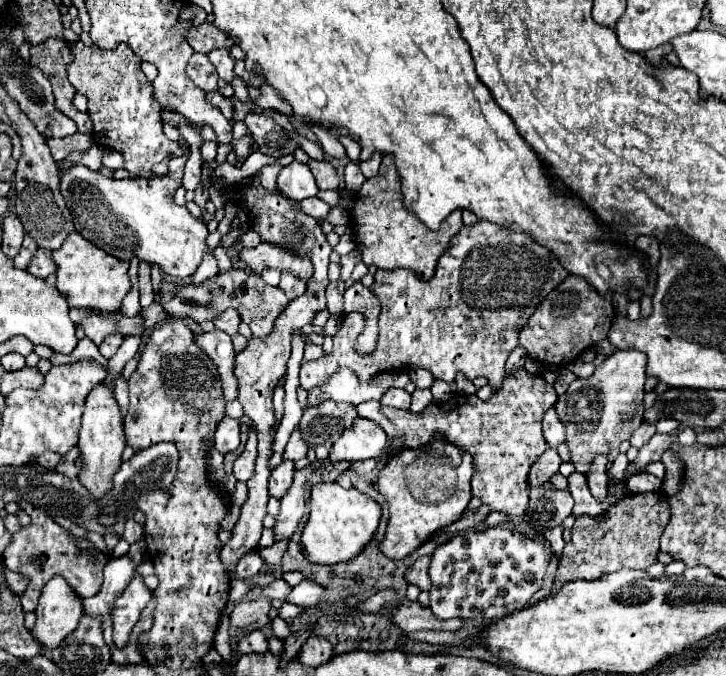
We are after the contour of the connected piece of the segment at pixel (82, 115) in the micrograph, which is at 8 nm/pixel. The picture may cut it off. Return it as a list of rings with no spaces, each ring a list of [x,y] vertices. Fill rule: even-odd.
[[[47,38],[39,46],[31,48],[31,62],[51,82],[55,108],[59,108],[65,116],[73,118],[79,132],[91,134],[93,132],[93,124],[89,120],[89,114],[87,112],[79,112],[71,104],[76,91],[71,82],[67,80],[67,66],[73,62],[73,54],[71,54],[67,42],[65,40],[57,40],[57,38]]]

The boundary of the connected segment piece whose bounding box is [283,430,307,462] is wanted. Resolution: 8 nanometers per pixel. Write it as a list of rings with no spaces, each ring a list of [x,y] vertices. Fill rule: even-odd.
[[[295,430],[295,432],[291,434],[291,440],[289,440],[287,446],[285,446],[283,460],[293,460],[293,462],[297,462],[297,460],[301,460],[305,454],[307,454],[307,448],[305,448],[305,444],[301,444],[301,436],[297,436],[297,430]]]

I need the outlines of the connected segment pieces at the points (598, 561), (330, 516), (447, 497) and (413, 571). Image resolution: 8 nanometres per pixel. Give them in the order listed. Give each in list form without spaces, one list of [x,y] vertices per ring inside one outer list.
[[[645,492],[631,494],[617,506],[607,510],[607,518],[597,522],[591,516],[579,516],[571,528],[571,542],[565,544],[563,558],[553,582],[553,592],[561,590],[571,580],[595,580],[603,574],[617,572],[621,568],[639,568],[657,562],[659,538],[669,522],[669,504],[663,494]]]
[[[337,482],[315,484],[309,498],[309,520],[301,532],[305,556],[315,564],[337,564],[355,558],[375,534],[381,508],[379,504],[355,488],[341,488]]]
[[[437,434],[421,448],[399,450],[397,456],[393,456],[385,464],[377,478],[377,490],[385,496],[389,506],[387,532],[383,542],[379,544],[381,552],[387,558],[401,560],[417,550],[423,542],[427,542],[433,532],[459,520],[471,500],[469,484],[473,478],[473,470],[475,468],[471,456],[445,440],[443,434]]]
[[[429,556],[417,558],[417,560],[407,568],[407,572],[405,572],[407,584],[419,586],[419,590],[429,590],[429,576],[427,576],[427,570],[429,570]]]

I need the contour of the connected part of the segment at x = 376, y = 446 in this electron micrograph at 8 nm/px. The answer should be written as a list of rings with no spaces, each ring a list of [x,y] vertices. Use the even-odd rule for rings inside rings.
[[[357,418],[353,428],[345,430],[331,446],[331,462],[341,460],[369,460],[383,454],[387,448],[387,434],[371,420]]]

